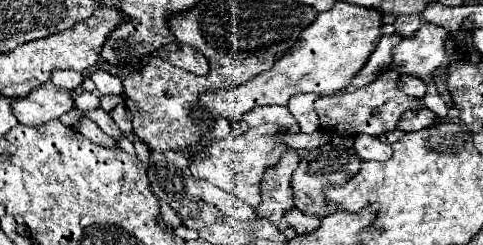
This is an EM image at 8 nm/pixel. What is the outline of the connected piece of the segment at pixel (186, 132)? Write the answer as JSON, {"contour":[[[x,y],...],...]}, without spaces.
{"contour":[[[153,56],[143,70],[139,70],[133,76],[127,76],[123,80],[125,92],[125,104],[133,114],[133,132],[143,138],[153,150],[165,152],[165,150],[183,150],[195,142],[201,140],[201,136],[213,126],[211,122],[205,122],[203,126],[197,126],[189,118],[191,102],[199,98],[203,92],[213,92],[213,84],[209,84],[209,74],[199,76],[179,70],[171,64],[167,64],[163,58]]]}

